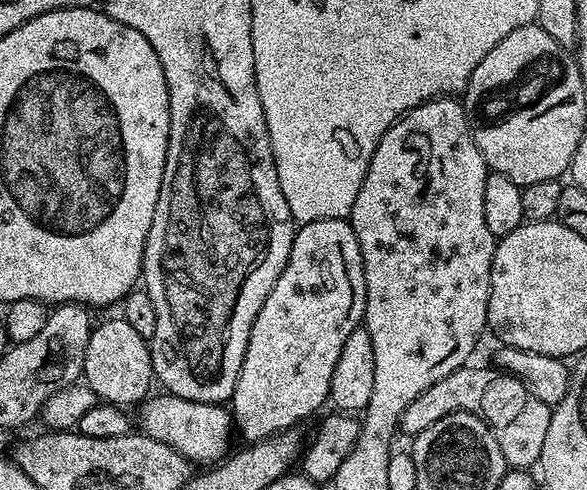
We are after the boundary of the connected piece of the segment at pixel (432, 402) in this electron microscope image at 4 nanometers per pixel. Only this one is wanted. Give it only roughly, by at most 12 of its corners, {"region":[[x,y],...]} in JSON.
{"region":[[456,368],[404,408],[413,436],[444,416],[485,422],[507,467],[537,467],[552,408],[516,375]]}

